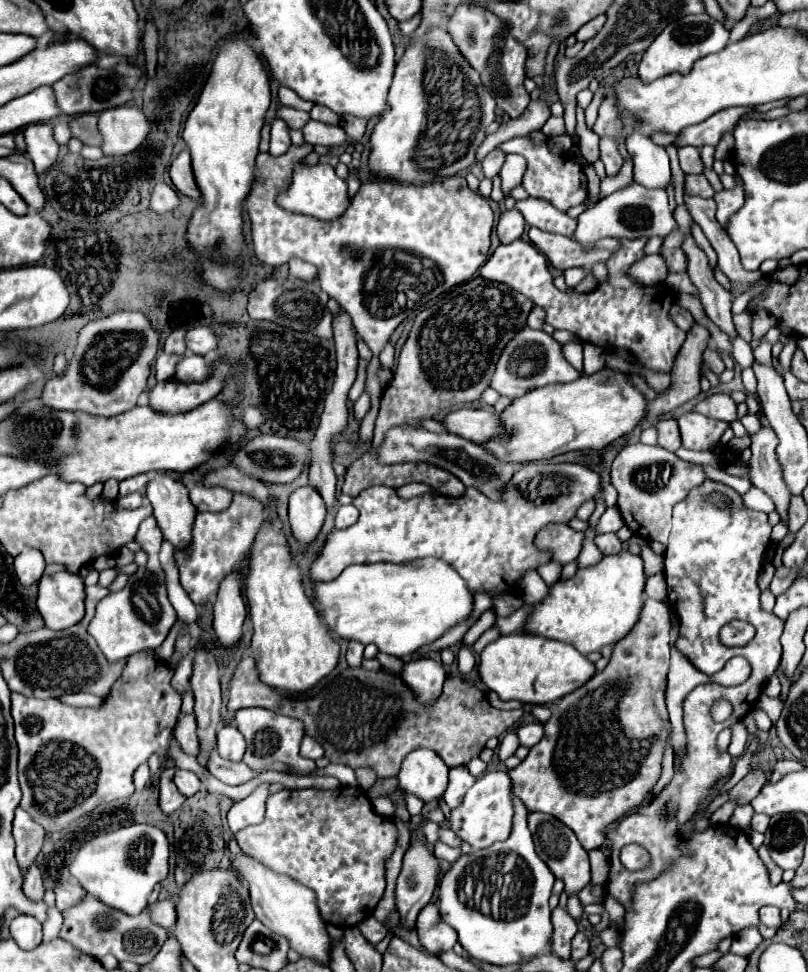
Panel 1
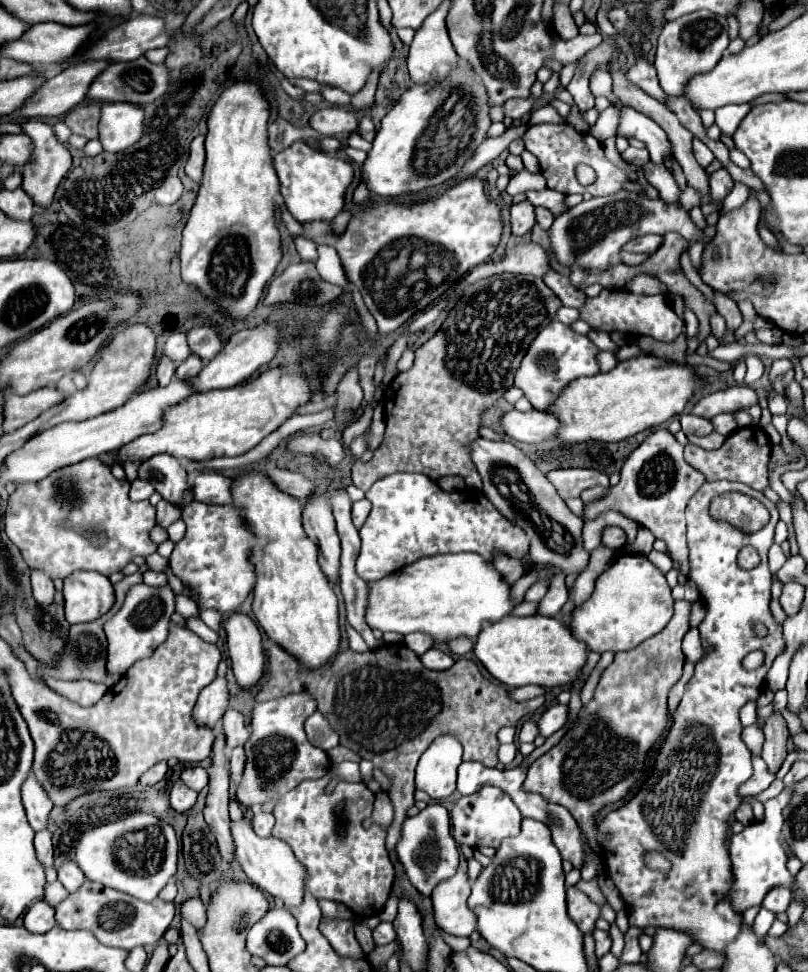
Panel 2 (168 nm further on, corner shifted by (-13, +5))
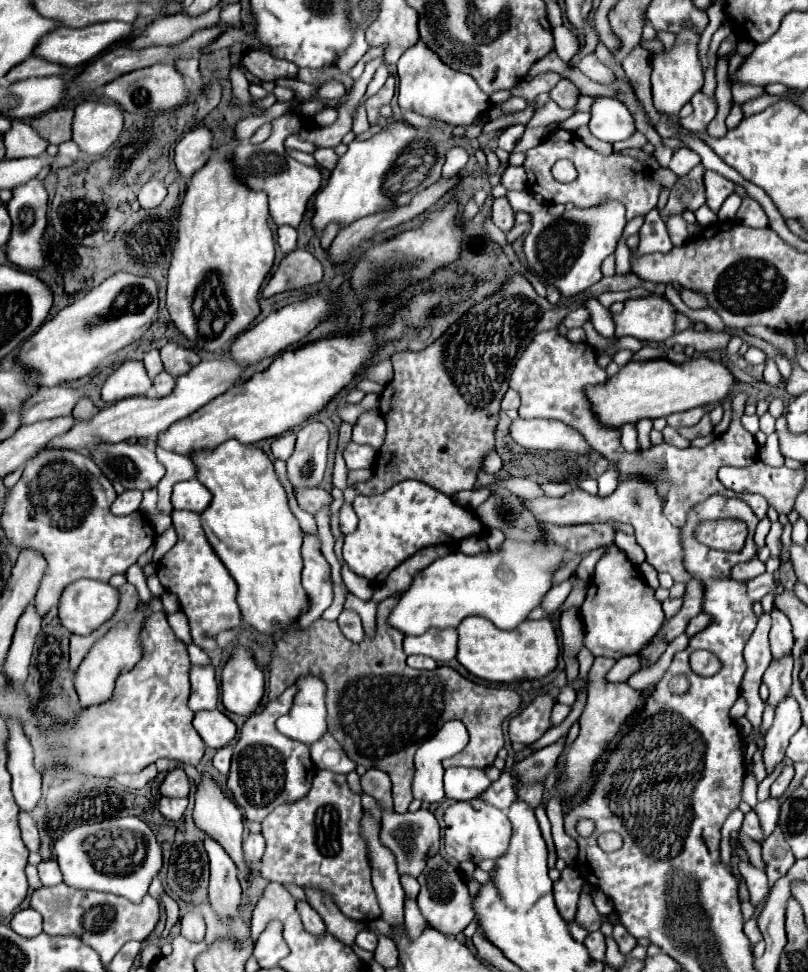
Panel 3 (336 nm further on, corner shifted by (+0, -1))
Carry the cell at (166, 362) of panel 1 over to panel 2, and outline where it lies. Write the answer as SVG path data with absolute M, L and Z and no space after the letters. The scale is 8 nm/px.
M161 356L155 366L155 374L157 374L159 386L167 386L175 374L175 362L171 362L167 356Z

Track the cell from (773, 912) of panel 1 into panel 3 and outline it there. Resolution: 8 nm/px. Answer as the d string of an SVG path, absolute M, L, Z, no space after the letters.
M746 862L738 864L738 872L746 880L746 886L750 890L750 902L752 902L752 906L758 910L768 900L768 894L770 894L770 886L768 886L766 874L762 870L754 868L752 864L746 864Z

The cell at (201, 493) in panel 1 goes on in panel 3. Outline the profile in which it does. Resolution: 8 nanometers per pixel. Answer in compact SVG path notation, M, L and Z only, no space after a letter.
M186 480L176 484L172 492L172 504L174 510L192 510L192 512L204 512L210 506L210 492L208 488L198 480Z

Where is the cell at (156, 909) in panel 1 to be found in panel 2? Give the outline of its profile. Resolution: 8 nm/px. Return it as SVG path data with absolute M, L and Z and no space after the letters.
M189 898L181 906L181 916L189 918L189 922L201 930L201 926L205 926L205 904L199 898Z

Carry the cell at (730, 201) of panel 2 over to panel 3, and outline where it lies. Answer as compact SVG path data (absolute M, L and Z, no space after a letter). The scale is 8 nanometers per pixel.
M702 206L702 208L698 210L698 218L696 218L696 220L698 220L698 224L700 224L702 228L706 228L706 226L718 222L718 214L712 212L708 206Z

